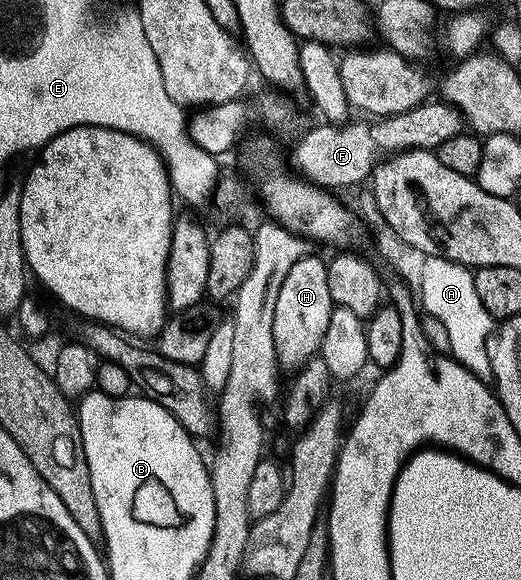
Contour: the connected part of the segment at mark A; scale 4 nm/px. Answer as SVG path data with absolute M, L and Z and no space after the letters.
M434 256L424 269L424 294L418 297L418 301L425 314L436 316L446 325L451 356L477 377L487 378L490 373L488 342L494 329L494 319L478 295L473 270L442 256Z

